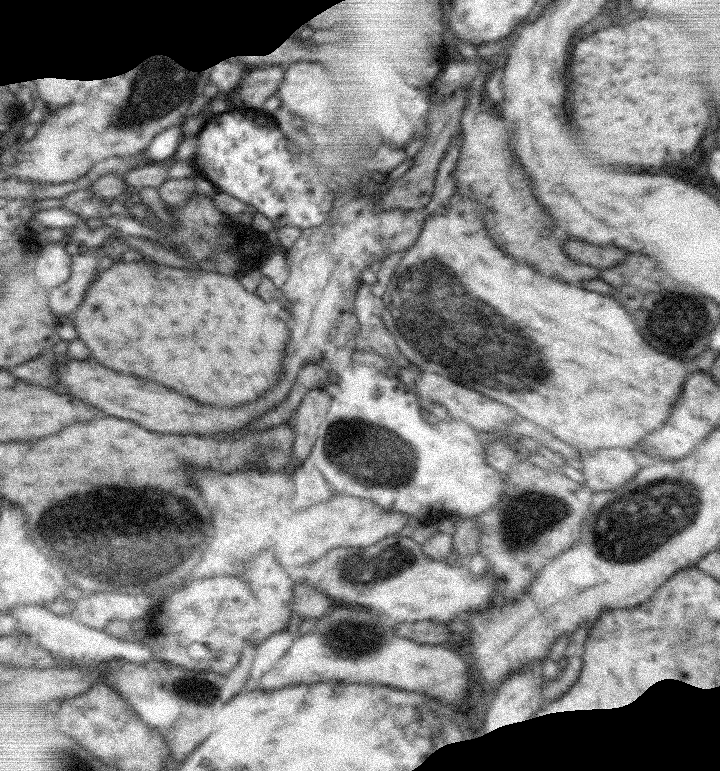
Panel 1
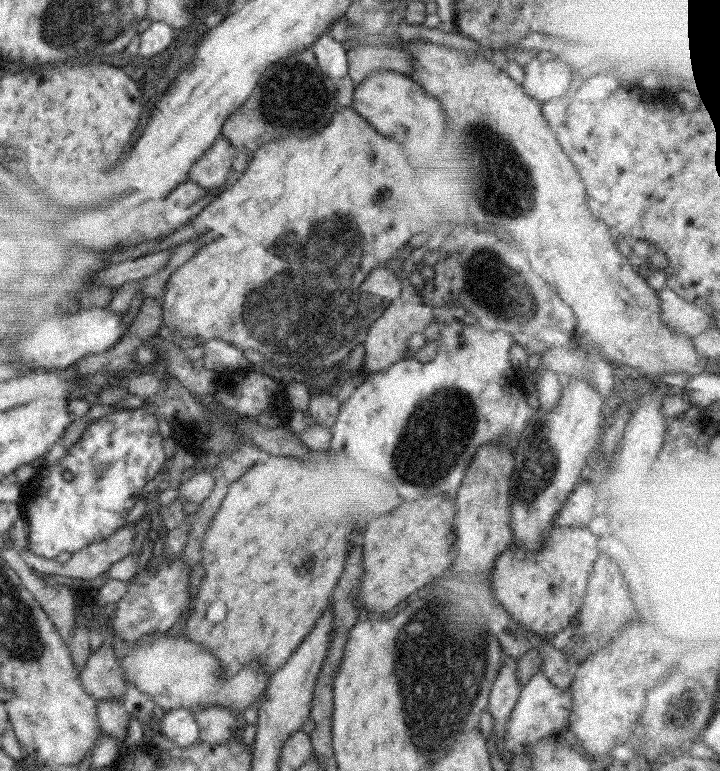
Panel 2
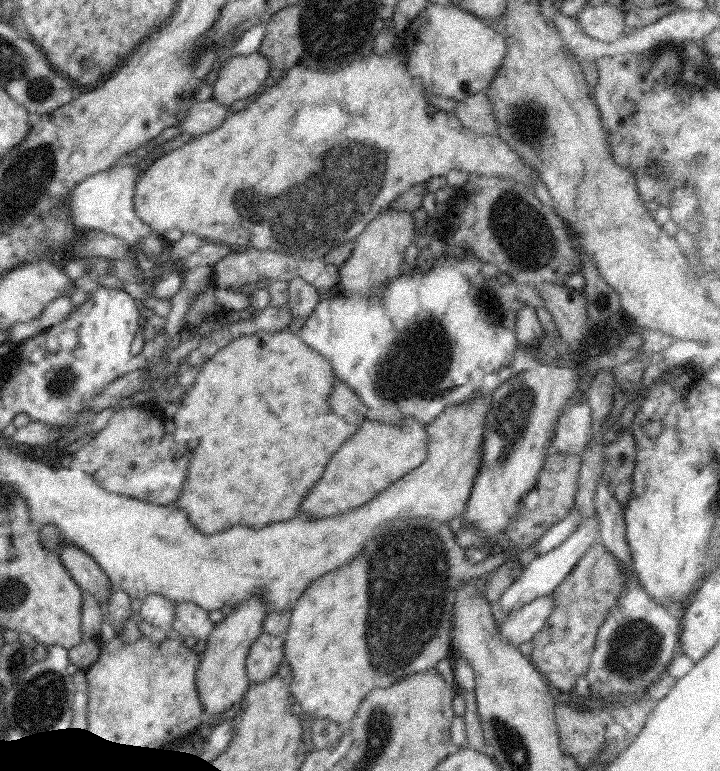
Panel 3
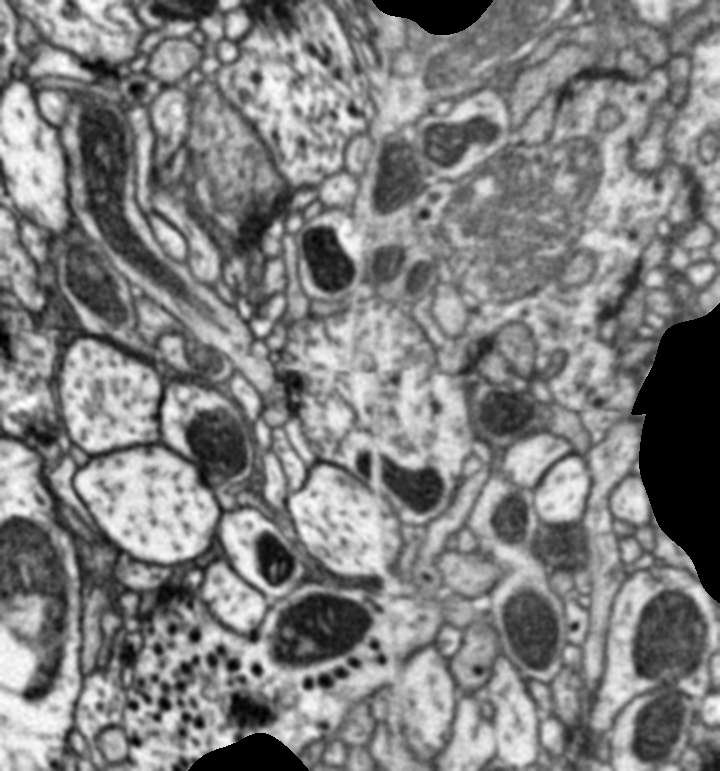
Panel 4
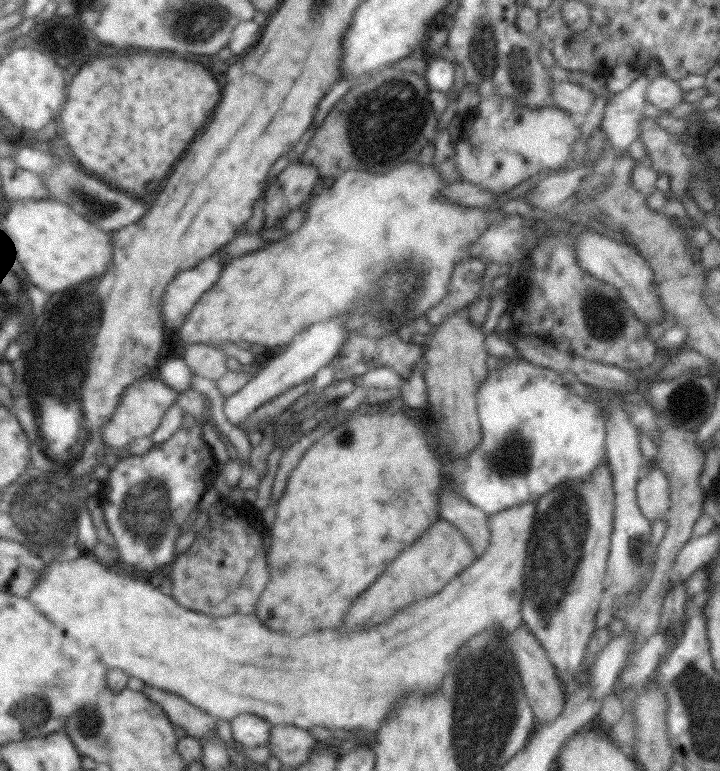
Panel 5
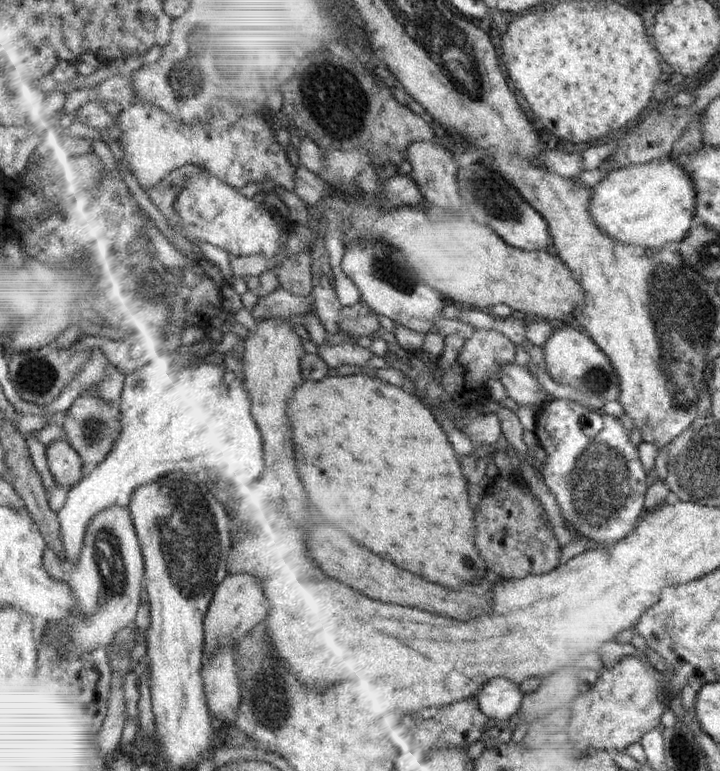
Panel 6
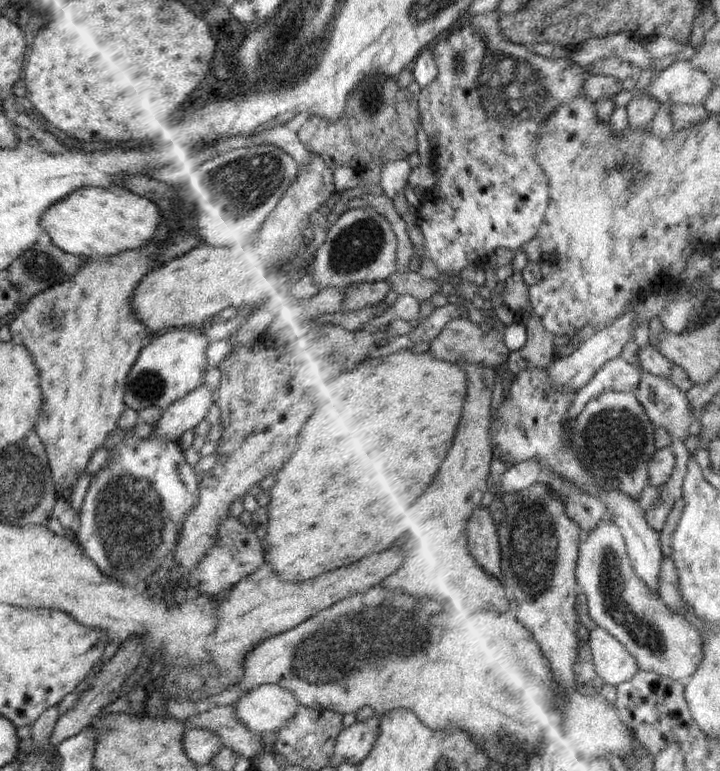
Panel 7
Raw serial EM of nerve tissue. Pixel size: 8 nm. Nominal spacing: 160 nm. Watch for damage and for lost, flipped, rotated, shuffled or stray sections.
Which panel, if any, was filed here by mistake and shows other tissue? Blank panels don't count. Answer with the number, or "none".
4

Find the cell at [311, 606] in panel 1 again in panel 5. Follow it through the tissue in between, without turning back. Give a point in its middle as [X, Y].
[653, 495]

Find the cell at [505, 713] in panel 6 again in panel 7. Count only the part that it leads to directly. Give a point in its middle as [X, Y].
[266, 709]

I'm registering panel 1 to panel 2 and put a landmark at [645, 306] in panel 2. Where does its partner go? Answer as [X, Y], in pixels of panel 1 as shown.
[522, 680]

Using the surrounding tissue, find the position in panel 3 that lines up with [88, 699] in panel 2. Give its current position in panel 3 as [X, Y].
[52, 563]

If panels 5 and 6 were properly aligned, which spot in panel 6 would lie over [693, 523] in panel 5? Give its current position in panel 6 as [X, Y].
[48, 499]

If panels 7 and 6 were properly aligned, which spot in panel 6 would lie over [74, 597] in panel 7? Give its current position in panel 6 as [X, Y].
[648, 570]

